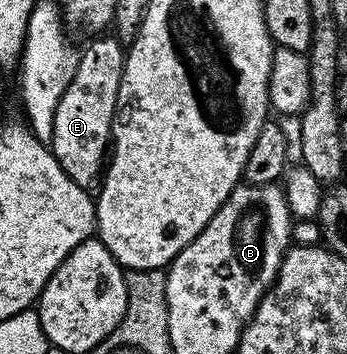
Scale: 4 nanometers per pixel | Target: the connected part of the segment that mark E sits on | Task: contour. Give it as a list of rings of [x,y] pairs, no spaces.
[[[105,35],[94,36],[97,38],[86,49],[80,50],[75,79],[71,79],[67,91],[63,91],[63,99],[59,99],[59,107],[55,107],[55,131],[51,142],[59,167],[63,167],[63,171],[67,171],[67,175],[91,195],[100,190],[103,170],[107,165],[113,122],[117,116],[119,83],[127,52],[126,46],[116,36],[101,36]]]

